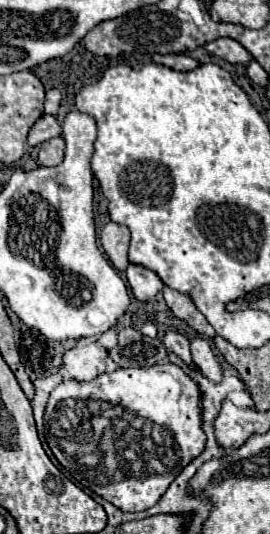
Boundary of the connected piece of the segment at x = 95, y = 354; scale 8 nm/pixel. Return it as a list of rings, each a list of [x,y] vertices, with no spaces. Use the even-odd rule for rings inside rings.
[[[96,342],[80,344],[64,354],[64,372],[74,380],[92,380],[98,374],[106,372],[110,354]]]

